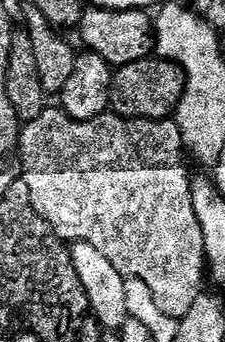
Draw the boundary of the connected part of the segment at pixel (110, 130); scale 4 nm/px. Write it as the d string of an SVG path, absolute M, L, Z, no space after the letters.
M60 108L43 110L36 120L25 123L18 135L18 156L20 159L20 178L28 184L28 192L32 192L32 208L40 212L40 216L54 229L54 235L67 244L87 242L92 244L106 259L116 267L122 278L144 280L152 291L152 300L156 300L160 312L164 316L179 319L188 316L192 304L204 292L202 281L207 281L206 249L204 248L204 232L200 232L200 220L196 220L196 208L192 208L192 173L186 167L188 151L182 145L182 133L177 121L170 118L121 118L118 114L107 112L92 120L72 120Z

